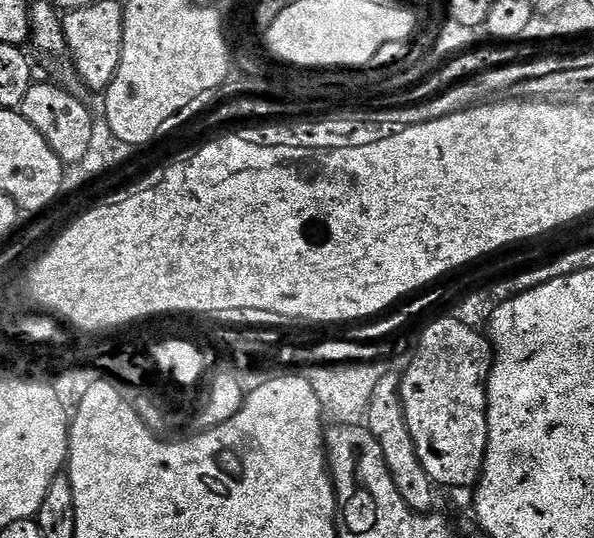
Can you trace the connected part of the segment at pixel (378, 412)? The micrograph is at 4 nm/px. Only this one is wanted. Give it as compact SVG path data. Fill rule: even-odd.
M386 374L378 378L378 386L370 397L366 426L374 434L374 438L378 438L378 446L382 446L382 458L386 458L390 478L394 478L394 486L398 486L398 494L402 494L406 506L410 506L416 512L427 513L431 509L428 507L436 500L437 489L426 474L426 470L422 470L422 462L418 462L414 438L410 438L410 430L406 426L406 414L400 397L399 375Z

